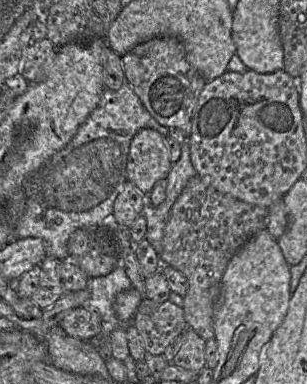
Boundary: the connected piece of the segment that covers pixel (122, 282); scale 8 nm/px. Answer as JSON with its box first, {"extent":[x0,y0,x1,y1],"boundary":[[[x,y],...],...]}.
{"extent":[81,263,132,333],"boundary":[[[120,263],[118,267],[116,267],[112,272],[105,276],[98,276],[89,280],[89,284],[87,286],[90,297],[87,301],[85,301],[81,306],[84,308],[89,308],[95,310],[99,313],[103,323],[105,324],[105,332],[109,333],[113,329],[118,327],[126,327],[126,325],[122,325],[119,319],[116,316],[114,310],[114,301],[115,297],[118,293],[128,290],[132,287],[131,281],[126,275],[124,265]]]}

